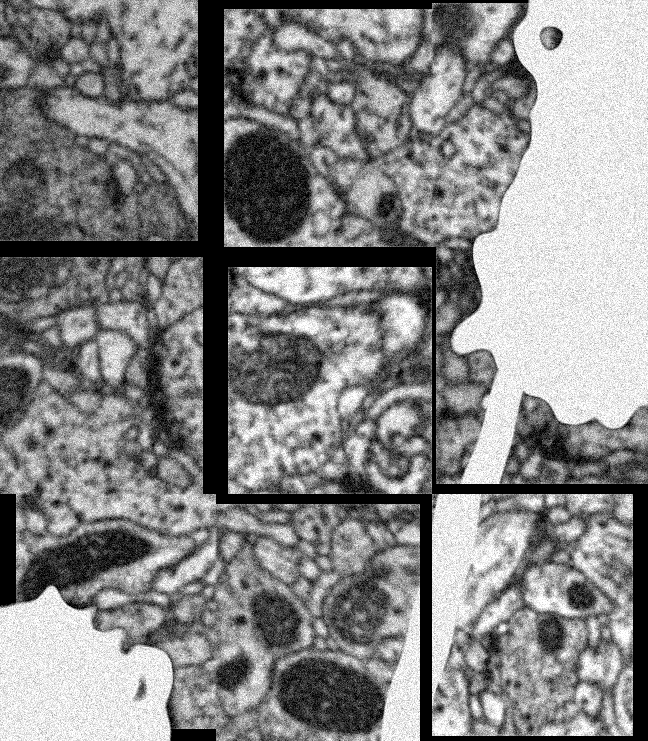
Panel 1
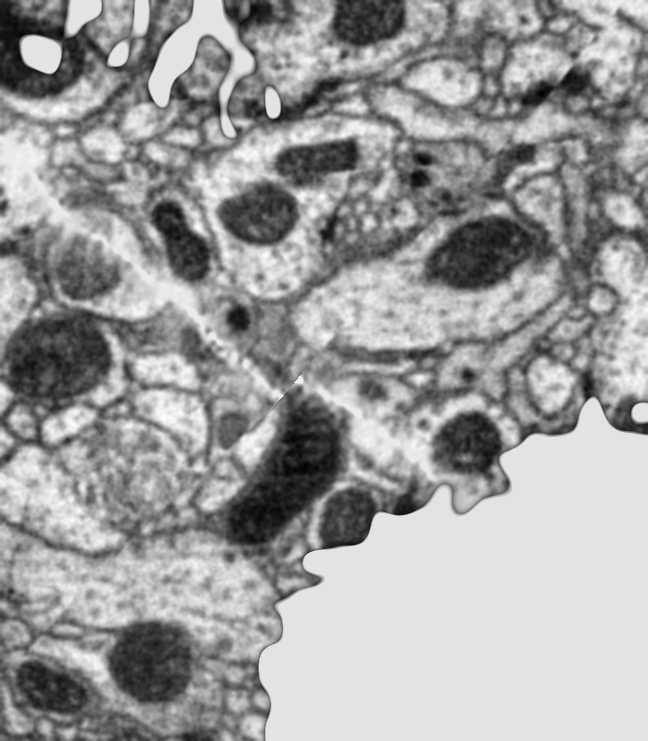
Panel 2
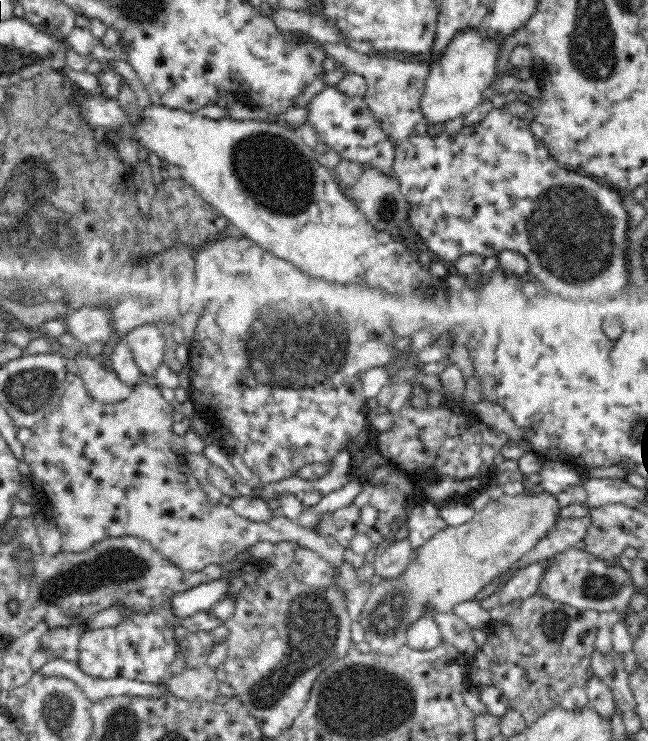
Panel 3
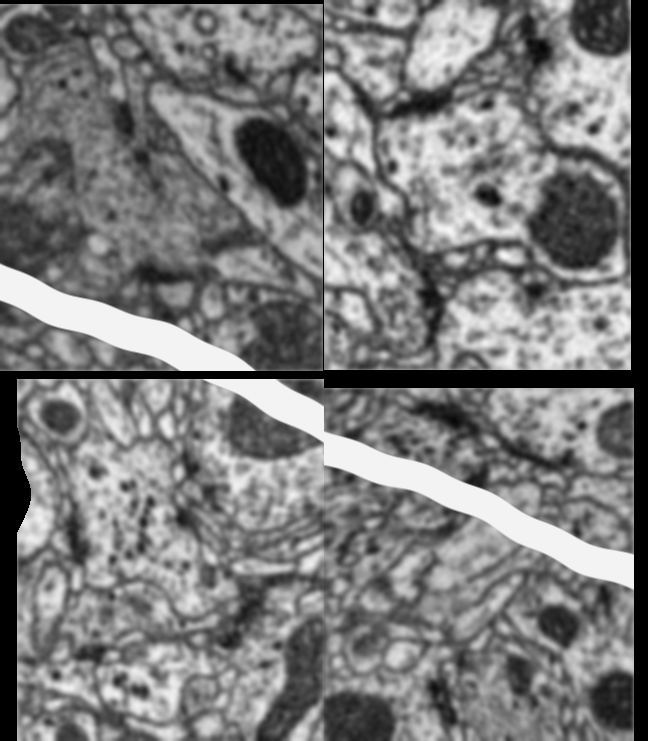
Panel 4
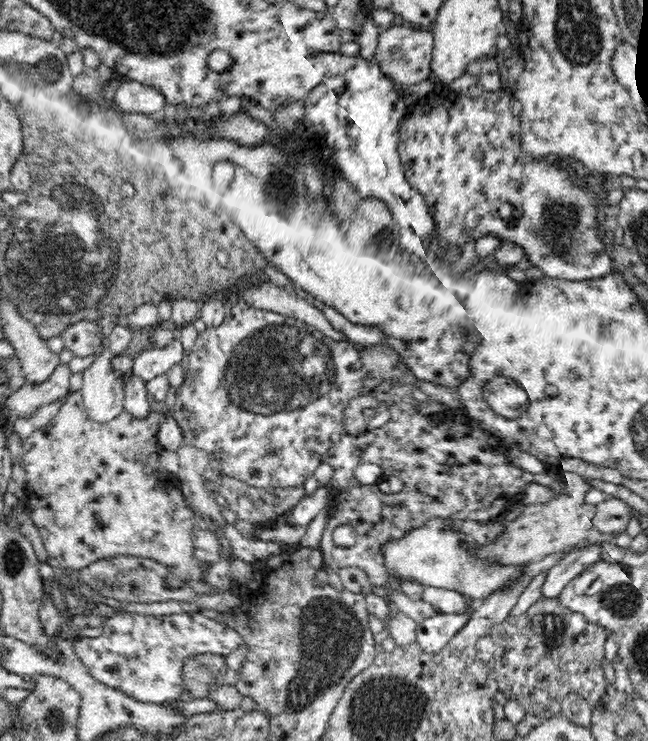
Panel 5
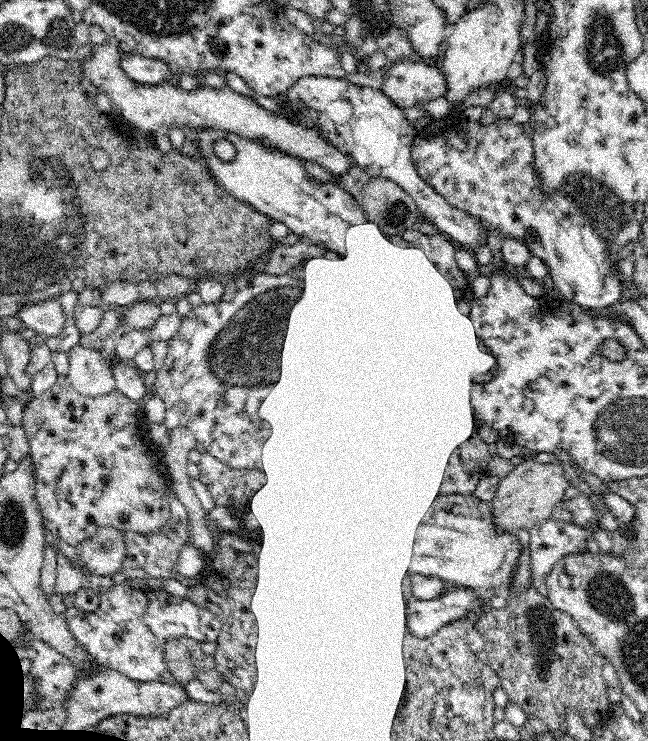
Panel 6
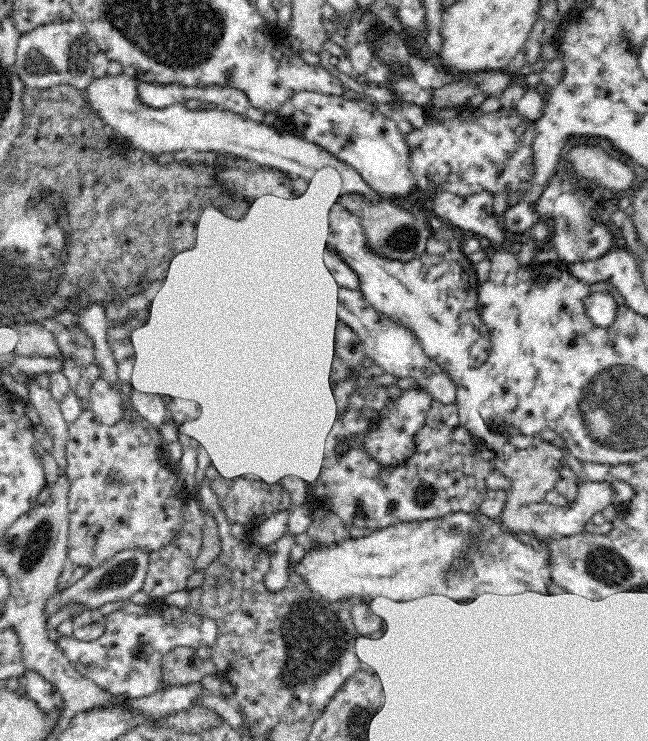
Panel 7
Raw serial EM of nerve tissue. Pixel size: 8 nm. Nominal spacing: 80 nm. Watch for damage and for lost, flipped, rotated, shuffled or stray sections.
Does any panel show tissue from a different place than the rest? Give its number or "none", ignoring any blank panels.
2

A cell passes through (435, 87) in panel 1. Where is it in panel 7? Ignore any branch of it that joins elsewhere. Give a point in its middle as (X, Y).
(488, 24)

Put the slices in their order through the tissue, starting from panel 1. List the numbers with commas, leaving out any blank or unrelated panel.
1, 3, 4, 5, 6, 7

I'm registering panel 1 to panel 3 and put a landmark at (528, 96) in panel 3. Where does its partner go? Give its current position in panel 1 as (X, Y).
(508, 93)

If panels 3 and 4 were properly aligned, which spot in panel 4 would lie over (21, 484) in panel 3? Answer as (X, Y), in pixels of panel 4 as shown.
(60, 516)

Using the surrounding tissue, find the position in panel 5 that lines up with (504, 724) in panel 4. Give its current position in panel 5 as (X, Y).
(538, 679)

